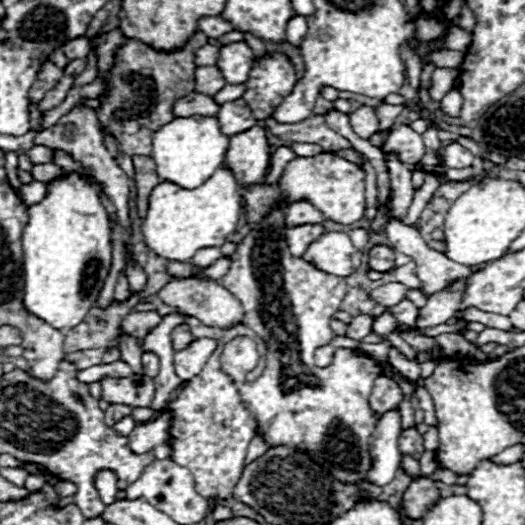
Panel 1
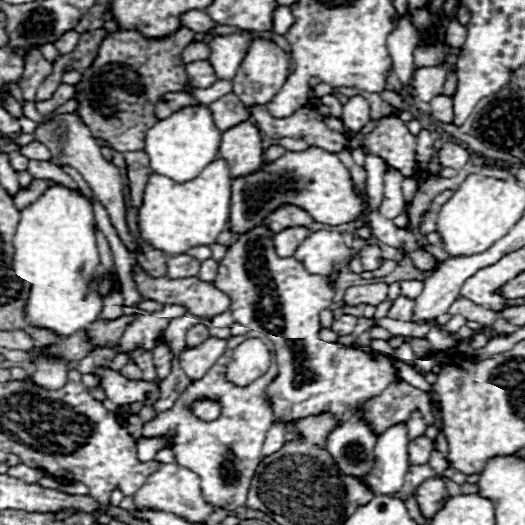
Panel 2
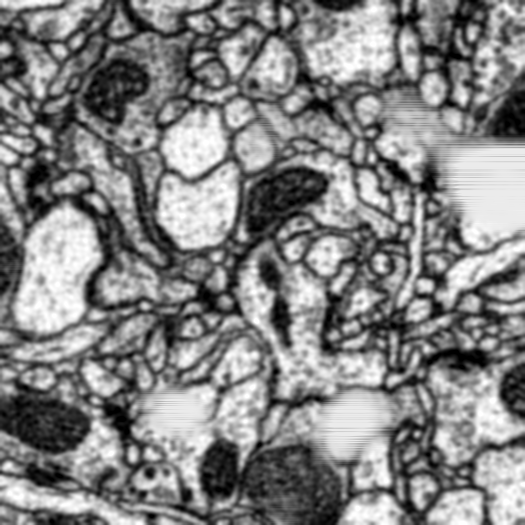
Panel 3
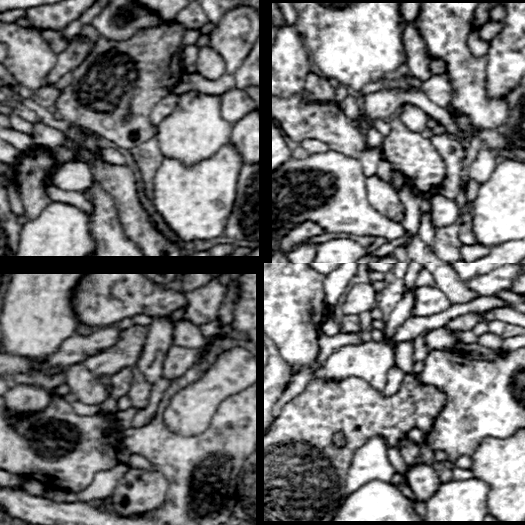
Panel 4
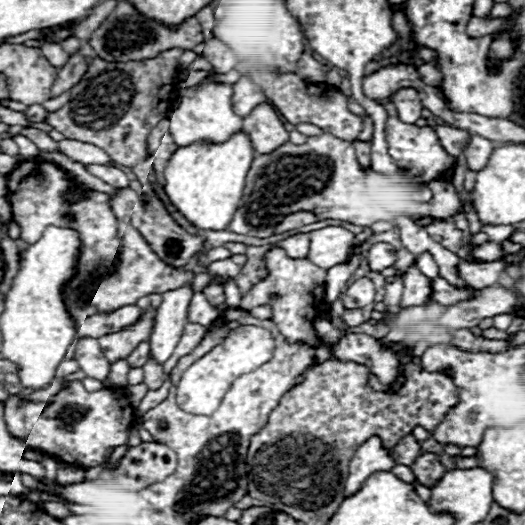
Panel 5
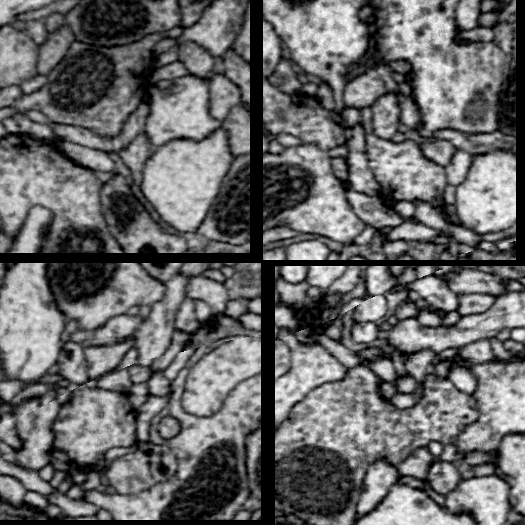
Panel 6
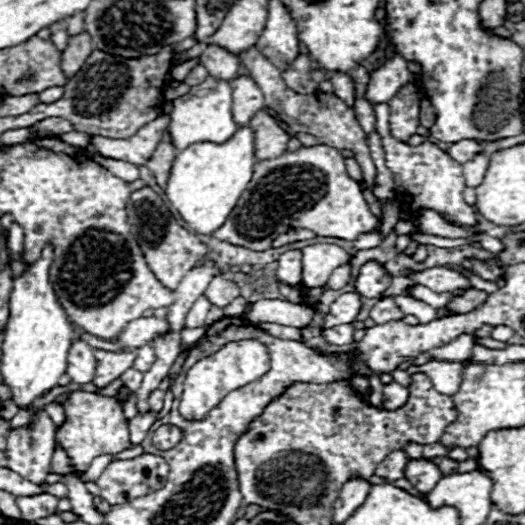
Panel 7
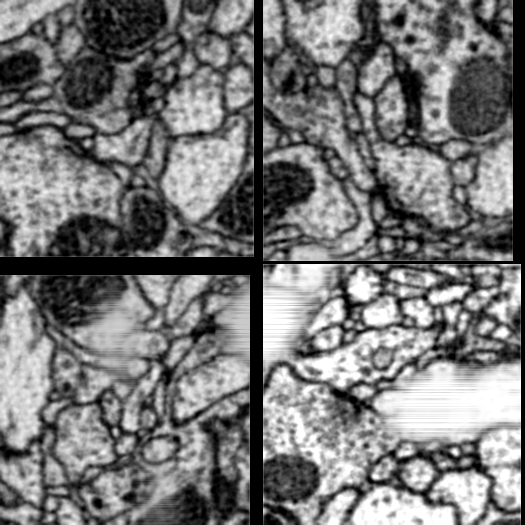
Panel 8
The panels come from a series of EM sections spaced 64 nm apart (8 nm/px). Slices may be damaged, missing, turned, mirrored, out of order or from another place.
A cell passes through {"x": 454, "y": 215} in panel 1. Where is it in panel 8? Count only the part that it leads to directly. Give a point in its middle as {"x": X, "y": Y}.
{"x": 507, "y": 180}

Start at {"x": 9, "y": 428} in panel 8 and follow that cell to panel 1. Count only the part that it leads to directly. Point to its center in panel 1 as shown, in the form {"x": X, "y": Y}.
{"x": 68, "y": 244}

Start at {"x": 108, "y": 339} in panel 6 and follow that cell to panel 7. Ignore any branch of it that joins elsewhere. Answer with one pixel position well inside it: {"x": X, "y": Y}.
{"x": 142, "y": 331}

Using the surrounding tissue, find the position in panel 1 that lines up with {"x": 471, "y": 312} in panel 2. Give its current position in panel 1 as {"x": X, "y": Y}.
{"x": 481, "y": 315}

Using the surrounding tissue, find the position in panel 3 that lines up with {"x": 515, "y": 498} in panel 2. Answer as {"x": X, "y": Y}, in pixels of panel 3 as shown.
{"x": 505, "y": 495}

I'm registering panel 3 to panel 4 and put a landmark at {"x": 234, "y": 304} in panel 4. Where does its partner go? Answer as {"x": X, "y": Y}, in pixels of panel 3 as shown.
{"x": 241, "y": 293}

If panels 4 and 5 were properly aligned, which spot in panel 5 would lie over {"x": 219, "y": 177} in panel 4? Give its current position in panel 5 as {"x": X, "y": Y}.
{"x": 227, "y": 172}

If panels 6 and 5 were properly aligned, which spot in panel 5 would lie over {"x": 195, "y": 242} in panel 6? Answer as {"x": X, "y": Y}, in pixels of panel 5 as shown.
{"x": 221, "y": 237}

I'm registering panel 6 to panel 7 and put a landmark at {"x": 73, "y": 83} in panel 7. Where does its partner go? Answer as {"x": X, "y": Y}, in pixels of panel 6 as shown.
{"x": 51, "y": 76}

